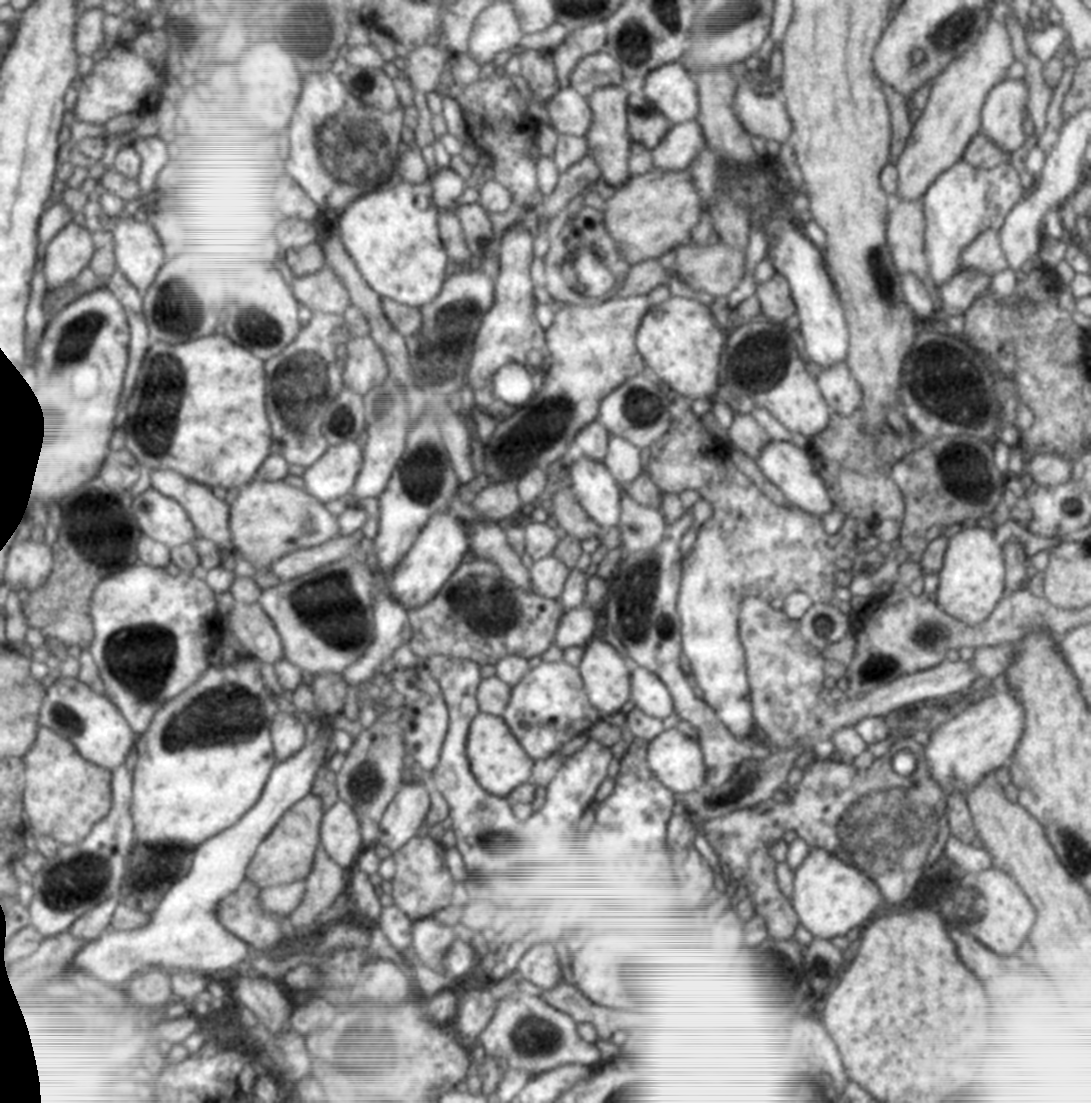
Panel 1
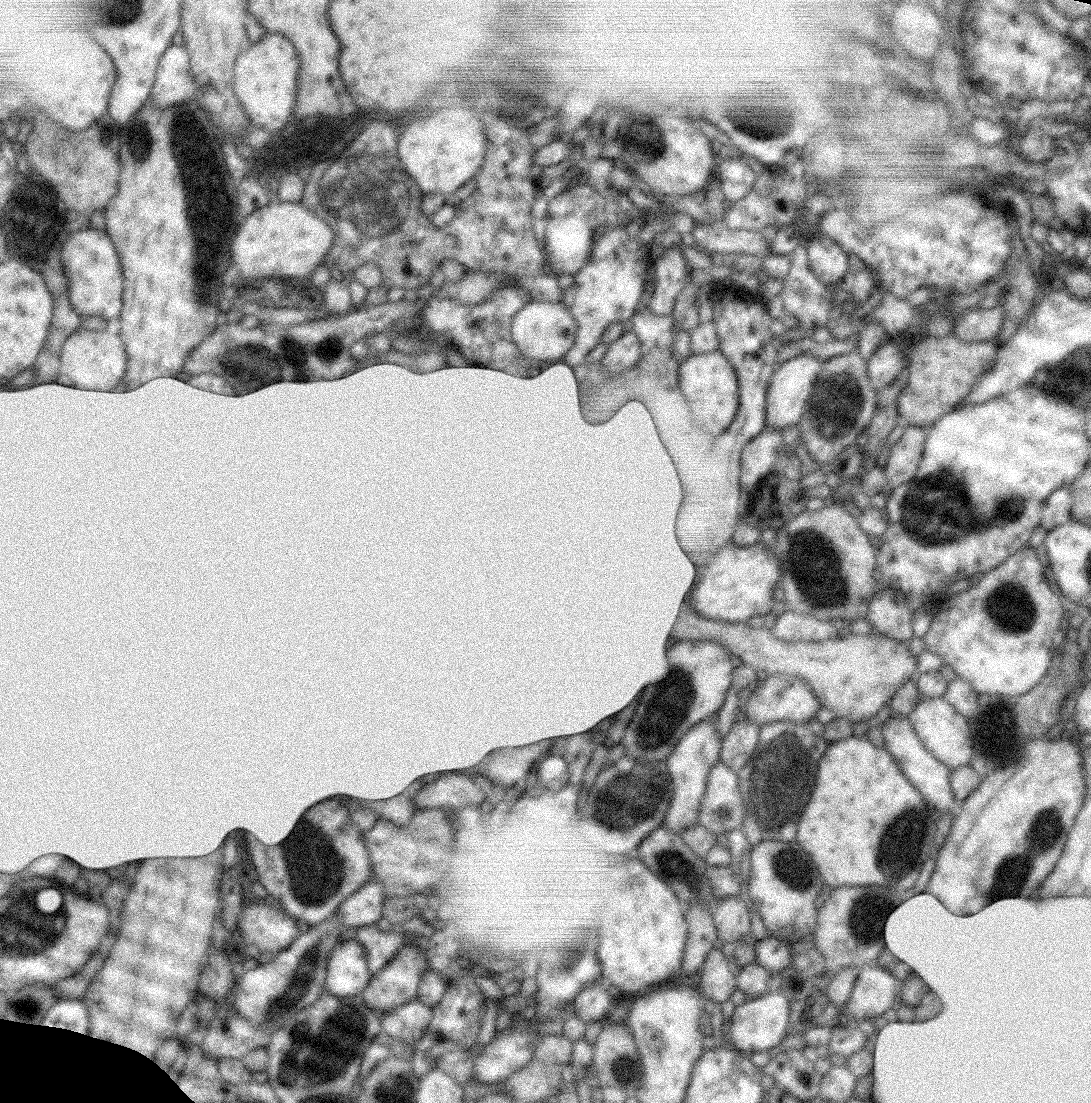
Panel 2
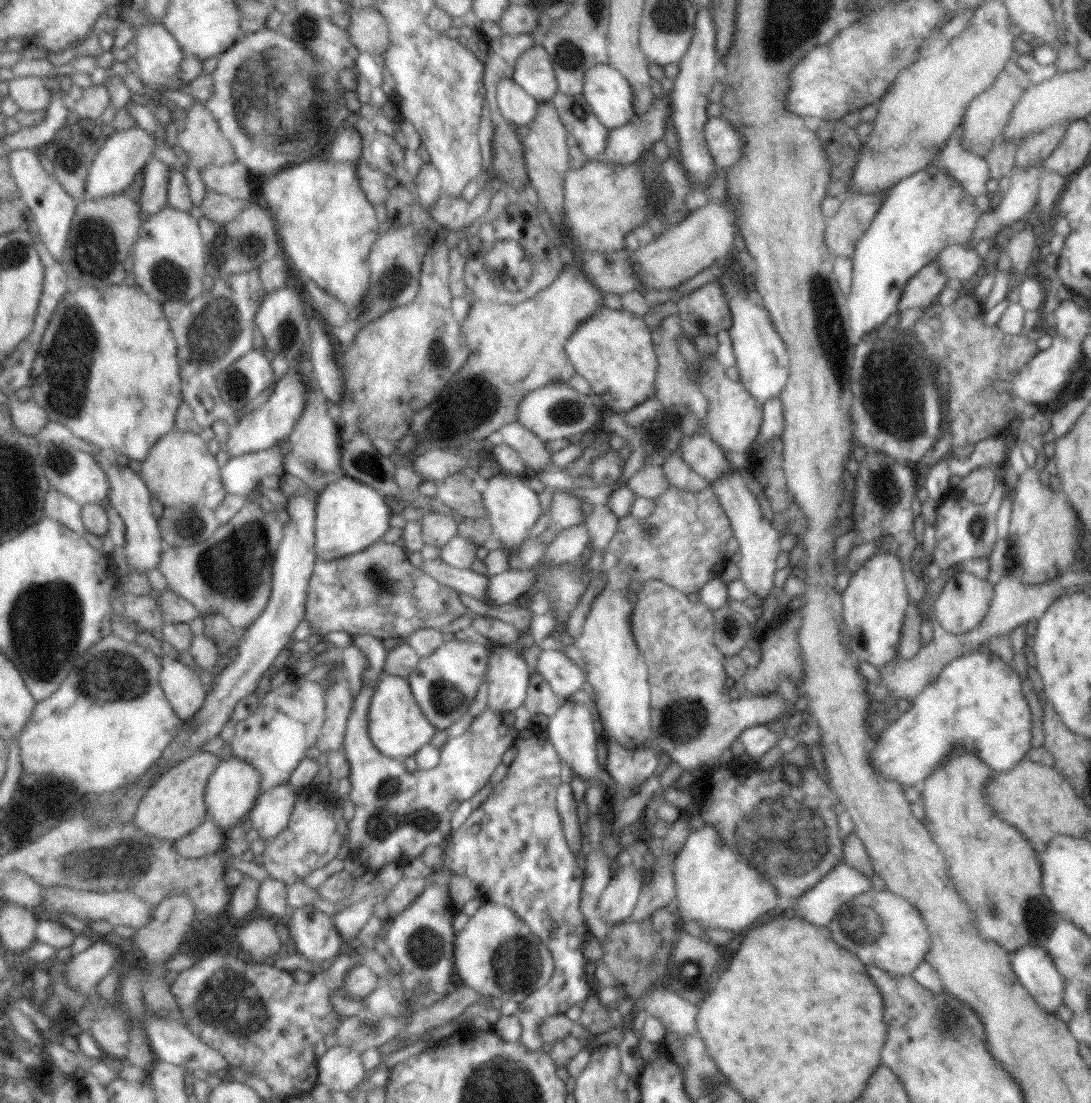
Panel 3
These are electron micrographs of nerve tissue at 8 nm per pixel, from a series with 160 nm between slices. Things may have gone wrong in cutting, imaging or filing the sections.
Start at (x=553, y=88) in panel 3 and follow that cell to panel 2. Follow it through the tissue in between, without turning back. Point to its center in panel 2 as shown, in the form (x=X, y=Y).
(x=410, y=1022)

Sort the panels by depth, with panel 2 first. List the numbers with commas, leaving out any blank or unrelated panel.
2, 1, 3

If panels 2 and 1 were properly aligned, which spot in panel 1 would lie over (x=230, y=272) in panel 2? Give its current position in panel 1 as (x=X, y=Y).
(x=982, y=718)

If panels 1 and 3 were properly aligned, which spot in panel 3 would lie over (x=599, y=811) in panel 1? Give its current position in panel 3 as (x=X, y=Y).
(x=490, y=782)

